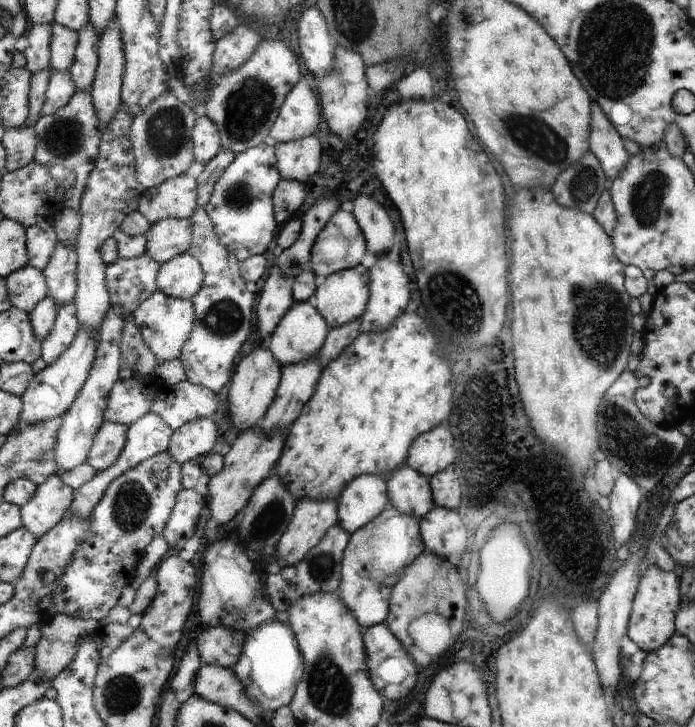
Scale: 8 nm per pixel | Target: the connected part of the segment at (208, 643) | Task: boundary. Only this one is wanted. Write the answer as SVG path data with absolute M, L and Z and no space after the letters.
M224 625L201 627L195 640L202 664L216 664L233 670L244 652L247 634Z

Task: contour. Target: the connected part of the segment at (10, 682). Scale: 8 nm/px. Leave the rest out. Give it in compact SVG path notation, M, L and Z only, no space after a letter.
M24 646L17 650L1 672L3 686L6 688L16 688L24 682L28 682L37 669L36 649Z

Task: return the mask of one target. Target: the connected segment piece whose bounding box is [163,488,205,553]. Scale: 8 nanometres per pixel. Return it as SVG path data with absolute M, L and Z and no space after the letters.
M183 488L178 492L174 508L163 530L164 538L171 544L175 553L182 550L186 540L194 536L204 507L205 498L195 489Z

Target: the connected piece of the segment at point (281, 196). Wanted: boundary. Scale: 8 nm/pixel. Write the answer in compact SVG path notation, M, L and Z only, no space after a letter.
M282 179L274 192L275 218L281 225L296 217L297 212L306 198L302 182Z

